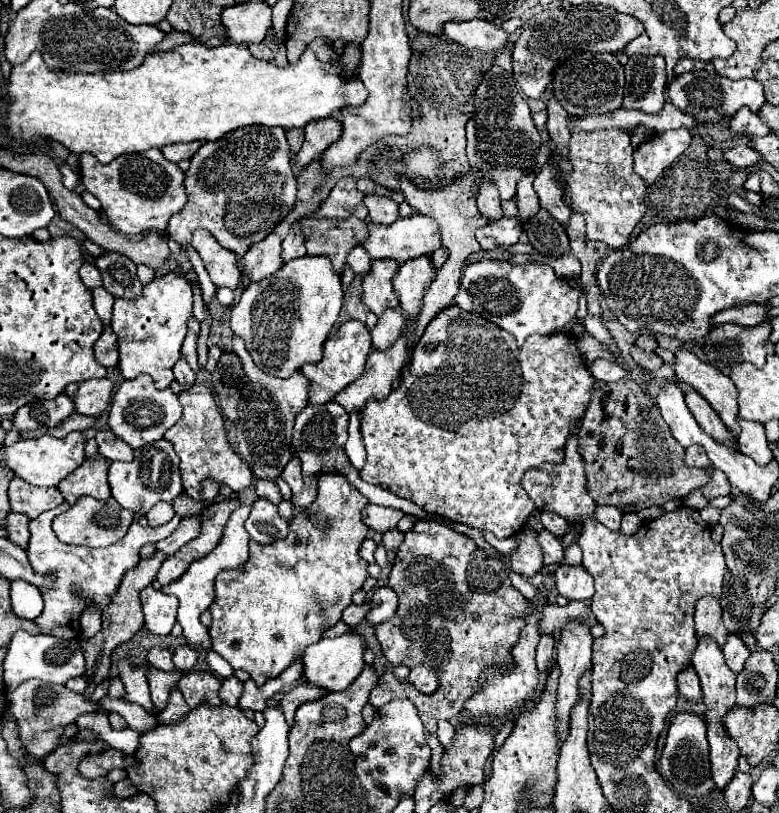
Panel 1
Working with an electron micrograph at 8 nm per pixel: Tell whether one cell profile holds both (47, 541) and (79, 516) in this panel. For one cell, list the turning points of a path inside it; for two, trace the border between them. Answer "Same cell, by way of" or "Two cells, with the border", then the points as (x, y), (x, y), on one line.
Two cells, with the border (71, 505), (71, 509), (64, 511), (64, 514), (57, 516), (53, 520), (52, 527), (61, 542), (85, 547)

